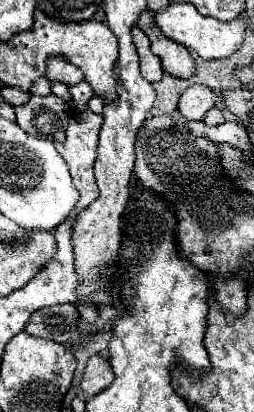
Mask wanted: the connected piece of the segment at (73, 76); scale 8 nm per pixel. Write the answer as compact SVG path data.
M59 58L47 60L47 74L45 76L49 80L57 80L67 86L75 86L83 80L83 72L77 66L73 66L71 62L63 62Z

